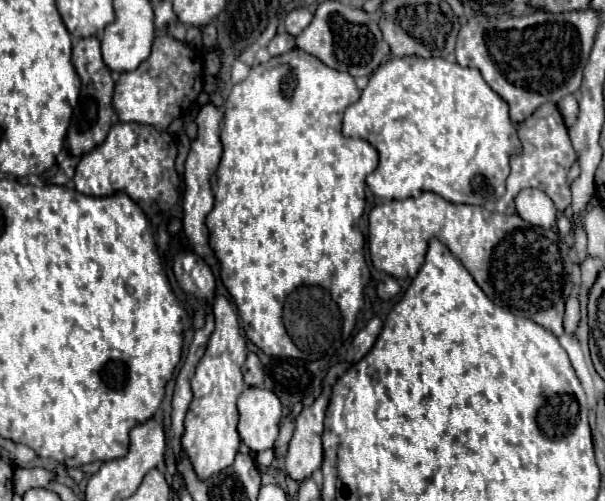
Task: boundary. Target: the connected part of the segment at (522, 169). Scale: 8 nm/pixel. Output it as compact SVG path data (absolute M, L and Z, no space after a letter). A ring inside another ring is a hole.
M540 105L526 121L518 123L518 137L522 143L522 151L510 159L510 175L506 181L506 189L510 195L516 195L520 189L534 187L542 189L556 205L558 211L566 211L570 205L570 185L566 175L570 171L570 137L566 133L564 119L556 105Z

